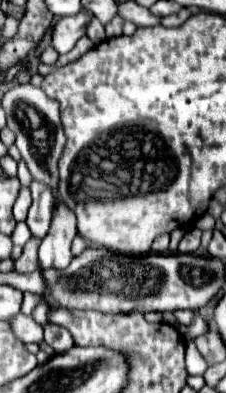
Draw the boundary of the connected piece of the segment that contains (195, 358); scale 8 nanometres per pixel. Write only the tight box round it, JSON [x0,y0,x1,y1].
[186,340,208,374]

